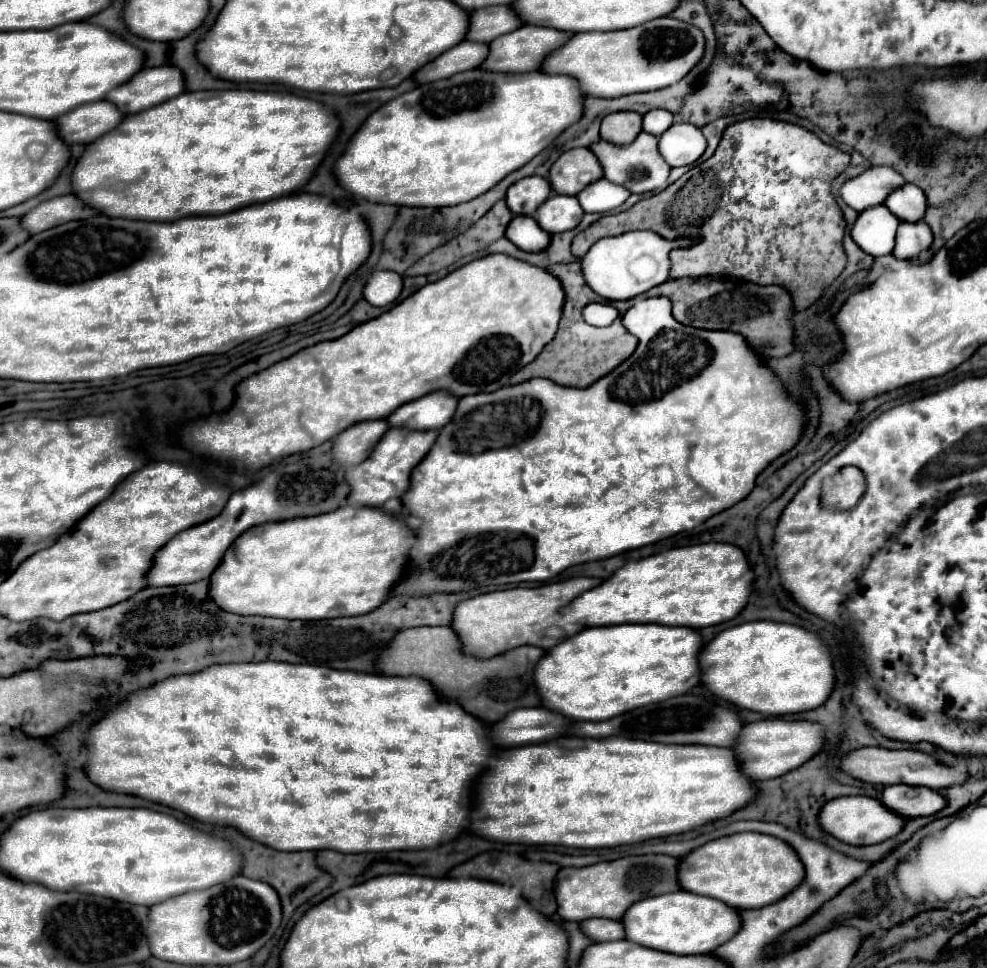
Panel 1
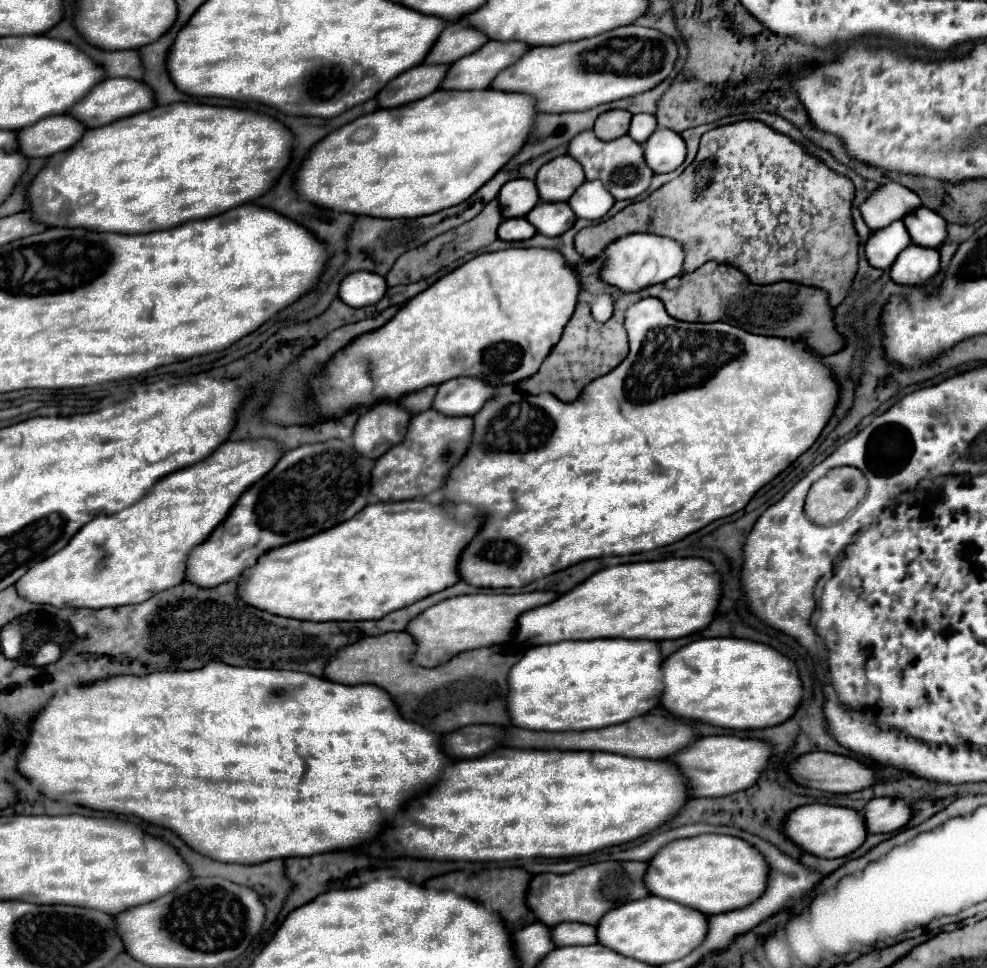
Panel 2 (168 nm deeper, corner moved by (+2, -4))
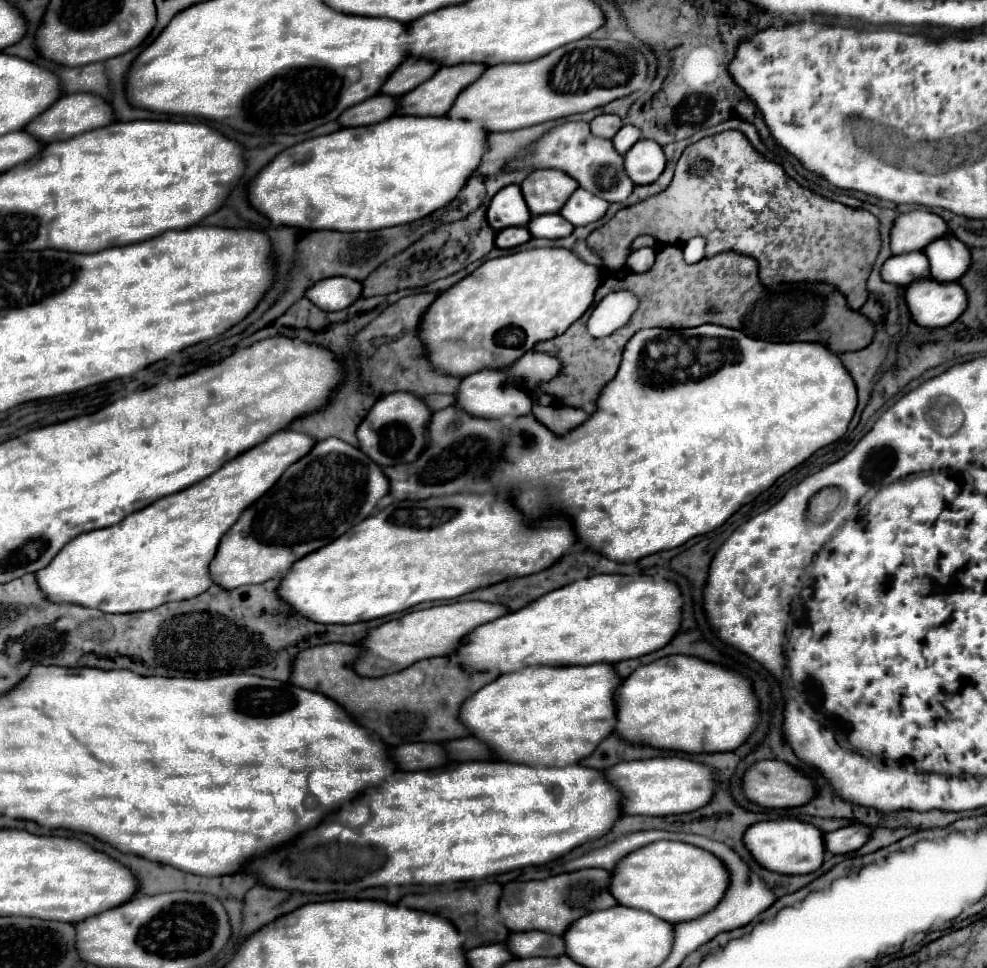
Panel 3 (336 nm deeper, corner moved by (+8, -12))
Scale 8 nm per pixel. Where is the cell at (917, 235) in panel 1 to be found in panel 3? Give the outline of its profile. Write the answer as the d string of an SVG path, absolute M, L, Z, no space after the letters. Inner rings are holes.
M918 278L904 286L904 302L916 324L942 328L964 312L966 292L956 282Z

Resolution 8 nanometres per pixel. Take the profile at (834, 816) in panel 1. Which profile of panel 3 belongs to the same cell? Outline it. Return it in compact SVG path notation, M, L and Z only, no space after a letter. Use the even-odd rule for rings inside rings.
M780 818L780 820L758 822L746 830L744 842L760 866L774 870L774 872L780 872L780 874L816 872L824 864L824 858L826 858L824 832L820 828L816 828L814 824L802 822L796 818Z

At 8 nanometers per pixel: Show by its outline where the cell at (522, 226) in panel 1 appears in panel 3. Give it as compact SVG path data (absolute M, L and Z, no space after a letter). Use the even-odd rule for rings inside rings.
M516 226L516 228L504 228L496 234L496 246L498 248L516 248L522 246L530 240L530 232L526 226Z

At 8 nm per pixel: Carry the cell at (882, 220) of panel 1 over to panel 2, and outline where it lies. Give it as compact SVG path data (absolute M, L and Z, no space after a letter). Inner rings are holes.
M894 222L884 230L872 232L870 240L866 242L866 258L874 268L888 270L890 264L898 258L898 252L902 248L908 248L912 244L910 234L904 226L904 222Z

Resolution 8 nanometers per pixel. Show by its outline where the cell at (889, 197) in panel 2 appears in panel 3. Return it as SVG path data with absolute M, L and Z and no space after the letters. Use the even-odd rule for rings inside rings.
M910 210L894 218L890 228L890 250L894 254L922 250L924 244L944 234L948 234L948 226L940 216L924 210Z

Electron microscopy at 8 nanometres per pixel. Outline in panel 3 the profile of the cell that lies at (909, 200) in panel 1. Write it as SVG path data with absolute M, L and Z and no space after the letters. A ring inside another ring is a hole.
M950 234L930 242L922 252L930 260L934 280L958 280L970 266L968 246Z

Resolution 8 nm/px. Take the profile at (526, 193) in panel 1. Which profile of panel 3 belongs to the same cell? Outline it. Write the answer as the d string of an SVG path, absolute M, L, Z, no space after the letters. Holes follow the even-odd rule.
M512 184L502 188L490 202L488 208L488 222L496 232L508 228L508 226L526 226L532 214L528 212L528 206L524 204L524 196L520 192L520 186Z

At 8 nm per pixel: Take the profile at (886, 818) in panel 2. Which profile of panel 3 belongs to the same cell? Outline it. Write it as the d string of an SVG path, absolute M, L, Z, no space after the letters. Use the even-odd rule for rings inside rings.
M850 824L826 834L826 850L830 854L848 854L862 848L872 838L874 828L866 824Z

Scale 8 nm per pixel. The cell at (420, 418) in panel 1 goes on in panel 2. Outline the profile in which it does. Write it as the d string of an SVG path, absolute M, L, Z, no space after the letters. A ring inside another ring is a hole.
M462 376L458 380L448 380L438 388L434 406L446 416L474 416L490 396L496 396L500 388L490 388L482 380L472 380Z

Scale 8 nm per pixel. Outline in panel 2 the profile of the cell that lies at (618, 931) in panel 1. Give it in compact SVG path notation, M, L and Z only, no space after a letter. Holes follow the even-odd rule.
M562 922L550 930L556 946L586 946L596 944L596 928L578 922Z

